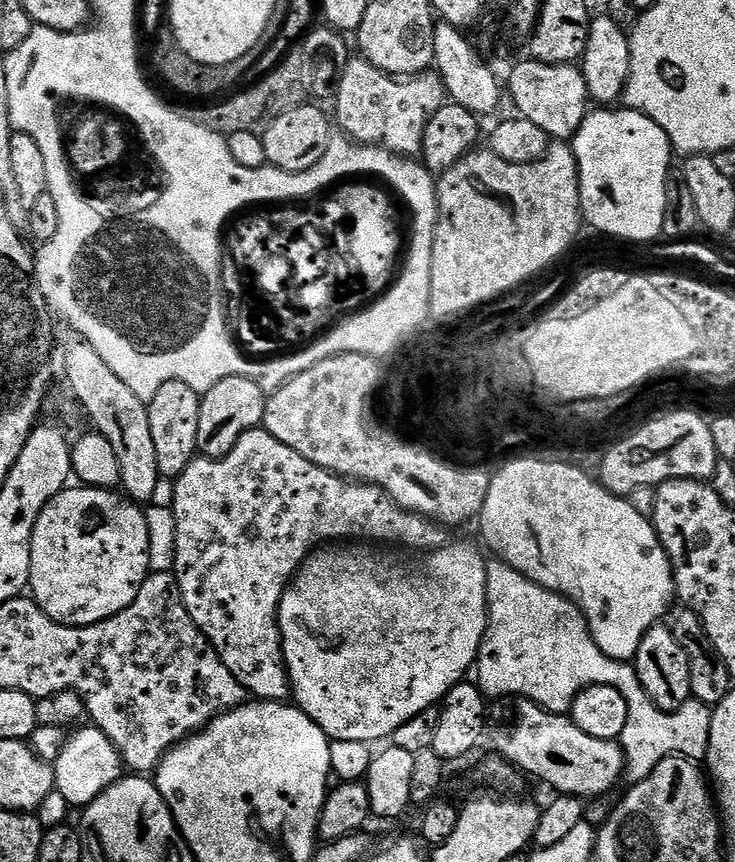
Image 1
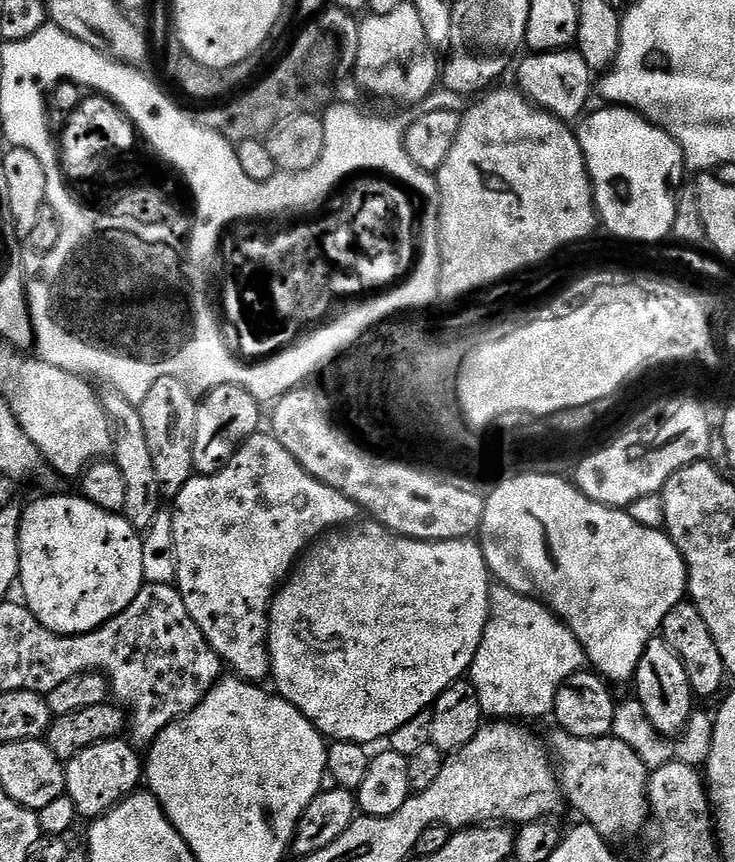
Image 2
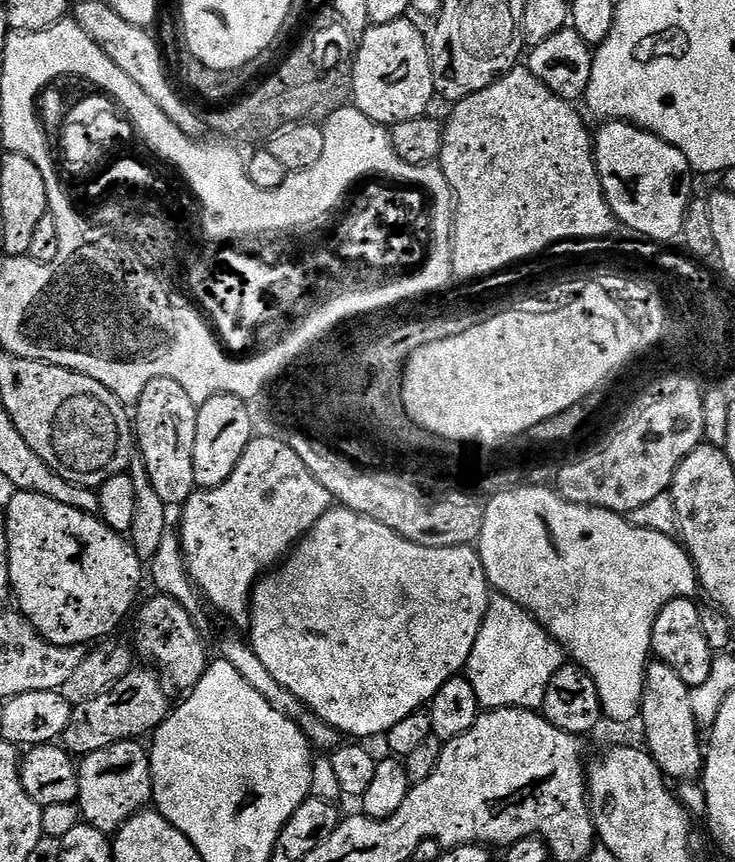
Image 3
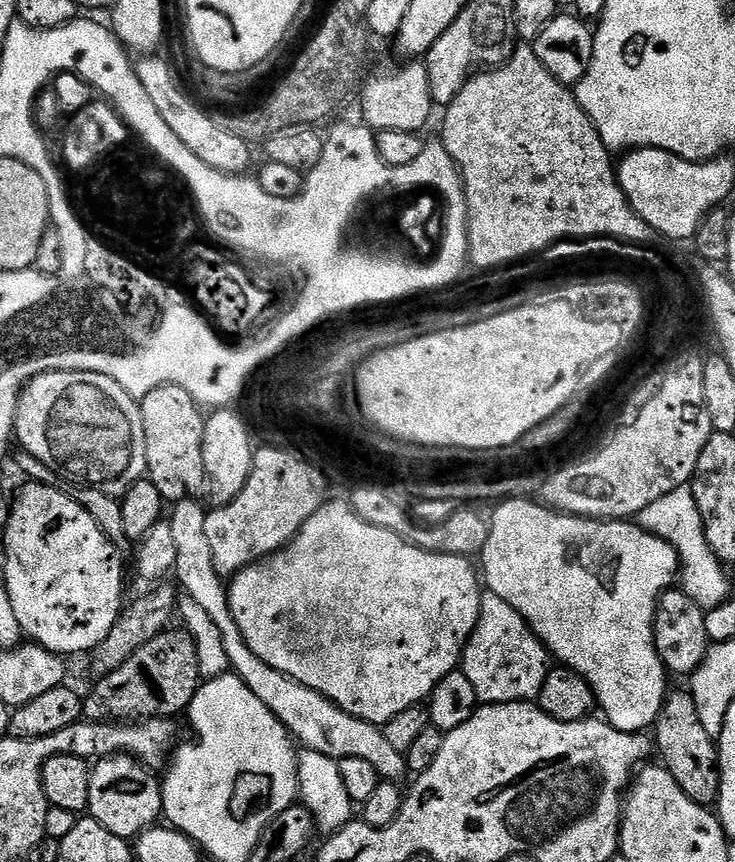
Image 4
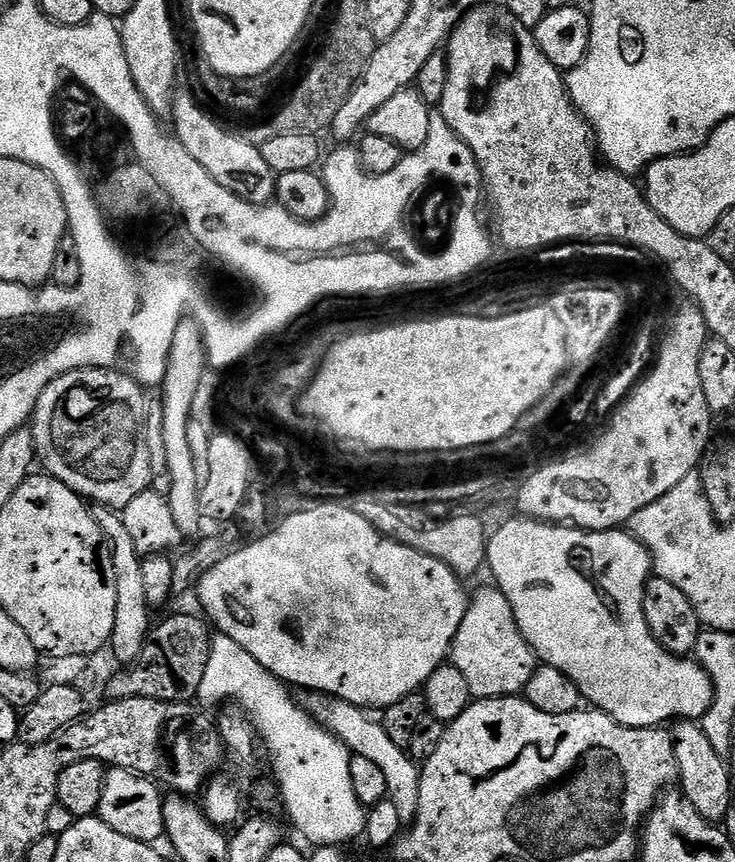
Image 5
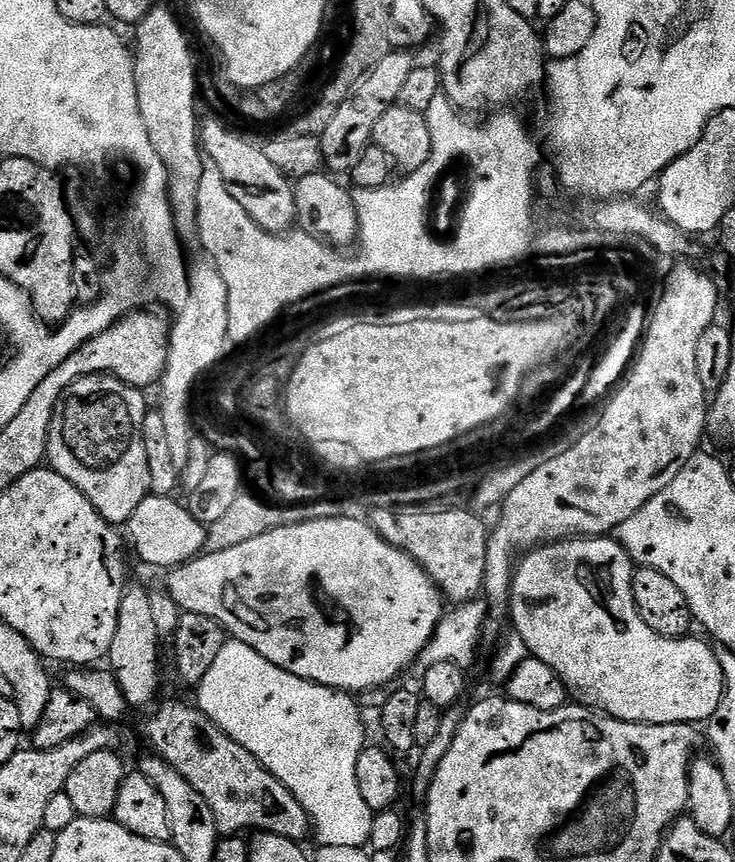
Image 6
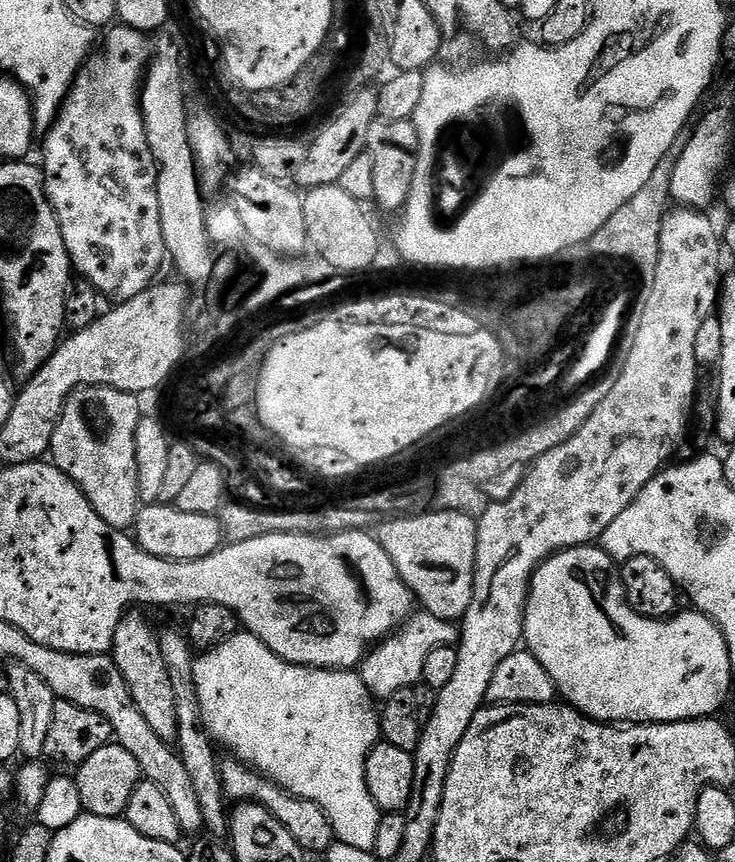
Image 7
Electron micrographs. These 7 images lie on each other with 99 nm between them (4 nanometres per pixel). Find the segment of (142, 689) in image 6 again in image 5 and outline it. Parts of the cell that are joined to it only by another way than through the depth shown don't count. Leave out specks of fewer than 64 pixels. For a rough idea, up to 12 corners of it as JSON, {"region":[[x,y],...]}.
{"region":[[92,504],[112,548],[114,630],[121,665],[142,654],[153,627],[142,557],[119,511]]}

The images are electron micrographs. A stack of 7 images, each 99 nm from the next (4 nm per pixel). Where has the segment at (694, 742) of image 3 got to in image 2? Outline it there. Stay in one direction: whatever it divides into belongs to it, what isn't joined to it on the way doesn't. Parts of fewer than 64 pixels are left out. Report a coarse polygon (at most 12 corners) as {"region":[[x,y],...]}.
{"region":[[662,638],[638,662],[635,699],[665,738],[694,711],[686,666]]}

